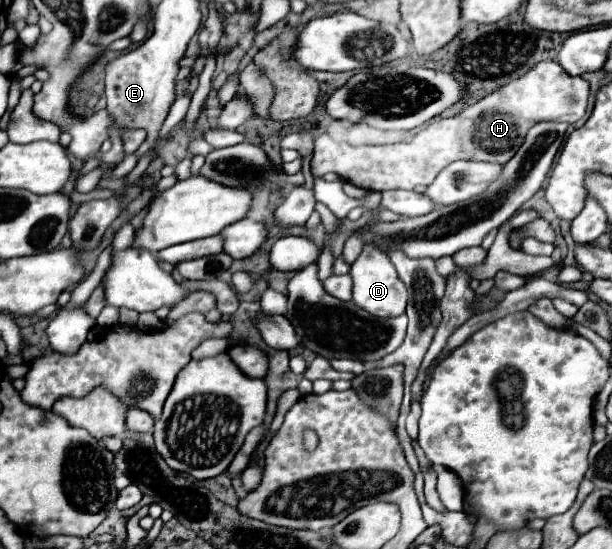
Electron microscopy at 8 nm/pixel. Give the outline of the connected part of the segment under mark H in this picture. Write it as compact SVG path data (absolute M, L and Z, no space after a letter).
M545 60L533 66L525 76L501 86L479 102L467 106L455 118L435 120L423 128L411 142L383 144L383 146L351 146L335 142L329 134L315 138L311 158L313 176L335 172L341 180L351 182L363 190L413 190L423 184L429 186L433 178L455 160L477 160L505 164L521 146L527 130L541 120L565 120L575 124L583 118L587 108L589 82L581 76L569 76L557 62Z

